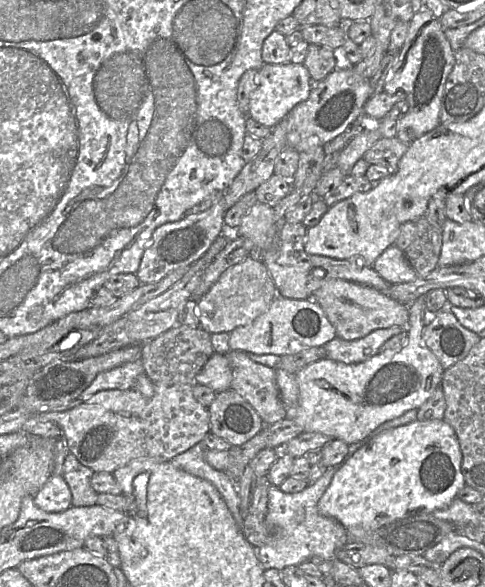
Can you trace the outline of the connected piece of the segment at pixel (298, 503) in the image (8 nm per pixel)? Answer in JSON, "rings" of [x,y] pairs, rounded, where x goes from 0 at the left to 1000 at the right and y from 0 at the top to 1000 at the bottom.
{"rings":[[[676,796],[649,823],[614,840],[588,840],[575,830],[553,828],[553,872],[546,889],[557,913],[540,932],[526,934],[544,971],[563,968],[579,973],[590,966],[635,957],[643,949],[660,949],[672,956],[695,952],[693,937],[718,925],[713,899],[656,869],[656,855],[680,826],[695,797]]]}

